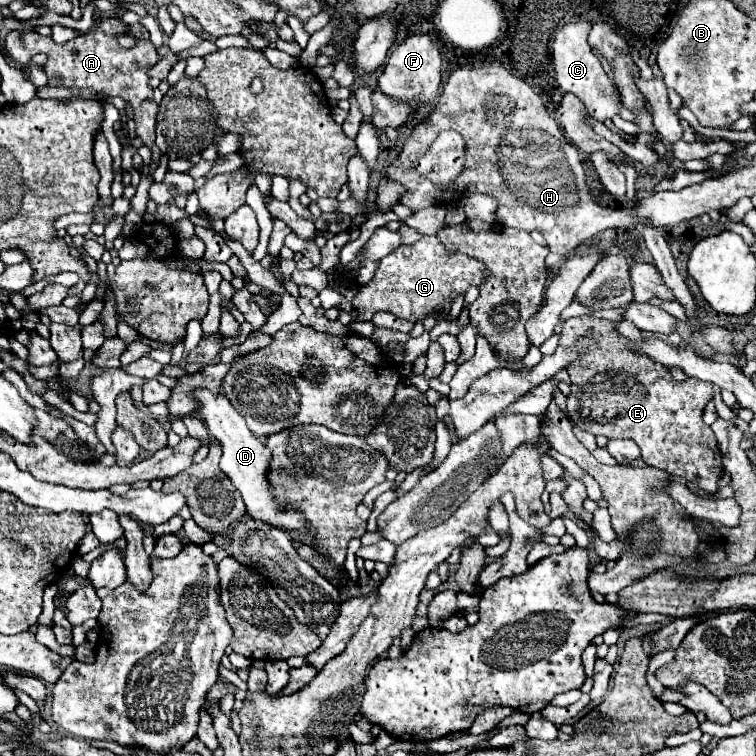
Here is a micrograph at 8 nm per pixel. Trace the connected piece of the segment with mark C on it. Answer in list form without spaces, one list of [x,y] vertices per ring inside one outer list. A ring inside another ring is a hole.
[[[575,22],[575,24],[565,24],[565,28],[561,28],[555,36],[553,42],[553,66],[555,66],[555,76],[559,86],[565,92],[575,94],[587,108],[587,112],[595,118],[595,120],[607,120],[613,118],[615,114],[619,114],[619,98],[617,92],[611,84],[611,80],[607,78],[603,66],[599,64],[597,56],[593,54],[589,42],[587,42],[587,34],[591,30],[591,22]]]

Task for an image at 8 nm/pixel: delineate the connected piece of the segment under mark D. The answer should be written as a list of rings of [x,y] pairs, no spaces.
[[[195,388],[191,392],[191,396],[195,398],[197,402],[197,414],[201,418],[201,422],[207,426],[209,434],[221,444],[223,448],[223,456],[221,456],[221,470],[229,476],[229,480],[233,482],[233,486],[241,492],[243,500],[245,500],[245,506],[247,506],[247,512],[255,518],[255,520],[263,520],[279,530],[287,530],[291,532],[291,540],[293,540],[293,546],[297,548],[301,542],[299,542],[299,534],[307,532],[309,524],[303,520],[303,516],[299,512],[283,512],[269,488],[267,488],[267,480],[265,480],[265,474],[267,474],[267,468],[269,468],[269,458],[271,458],[271,452],[269,448],[247,428],[245,420],[241,414],[237,414],[237,410],[231,406],[231,402],[223,396],[223,394],[213,394],[211,390],[207,388]]]

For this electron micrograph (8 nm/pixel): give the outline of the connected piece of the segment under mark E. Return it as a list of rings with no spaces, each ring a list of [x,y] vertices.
[[[593,316],[569,318],[563,324],[559,344],[573,344],[577,336],[593,336],[599,340],[599,348],[591,348],[591,352],[583,352],[583,356],[567,366],[571,376],[571,396],[567,398],[569,418],[581,424],[595,436],[607,438],[633,438],[641,448],[641,458],[655,468],[667,470],[675,476],[687,478],[699,484],[707,492],[717,492],[717,482],[723,474],[723,456],[719,452],[719,444],[711,428],[703,422],[705,404],[713,398],[713,384],[701,380],[675,380],[667,368],[627,350],[627,344],[619,344],[619,334],[615,332],[609,320],[597,320]]]

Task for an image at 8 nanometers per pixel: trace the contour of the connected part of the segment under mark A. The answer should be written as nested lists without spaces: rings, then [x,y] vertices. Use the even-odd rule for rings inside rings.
[[[103,18],[95,32],[83,34],[75,40],[69,40],[65,44],[55,44],[51,36],[41,36],[33,30],[21,32],[21,30],[13,30],[5,36],[3,42],[3,54],[23,66],[29,64],[29,60],[35,54],[47,54],[47,64],[45,64],[45,72],[47,72],[47,84],[49,86],[59,86],[59,88],[93,88],[97,92],[103,92],[107,96],[121,96],[127,104],[131,104],[133,108],[133,120],[135,120],[135,134],[137,138],[143,140],[143,146],[147,146],[153,154],[151,154],[151,162],[149,166],[145,166],[145,162],[139,168],[141,174],[141,184],[137,186],[135,196],[131,198],[131,210],[125,216],[125,224],[123,224],[123,234],[125,238],[135,238],[141,230],[141,216],[147,208],[147,190],[153,184],[153,174],[159,166],[159,158],[161,152],[157,150],[157,146],[153,144],[155,140],[155,108],[157,102],[153,100],[153,90],[149,86],[149,68],[157,64],[159,54],[155,50],[155,46],[149,40],[149,32],[143,24],[127,24],[127,32],[123,32],[123,26],[119,24],[119,20],[115,18]],[[119,34],[129,34],[133,36],[137,42],[133,48],[123,48],[117,42]]]

